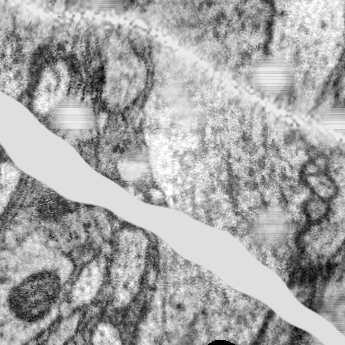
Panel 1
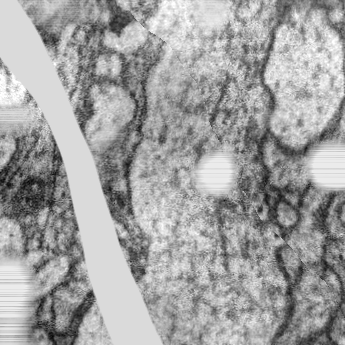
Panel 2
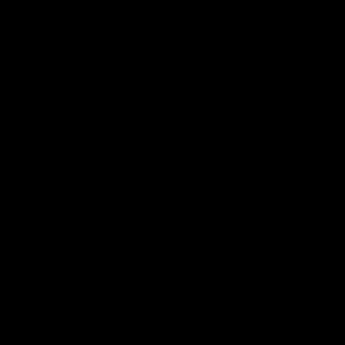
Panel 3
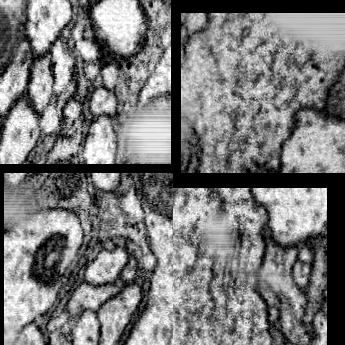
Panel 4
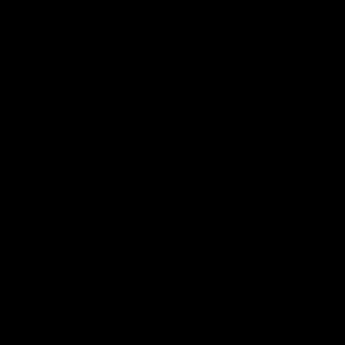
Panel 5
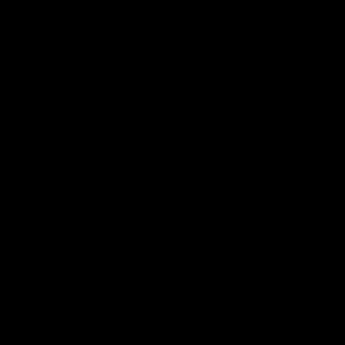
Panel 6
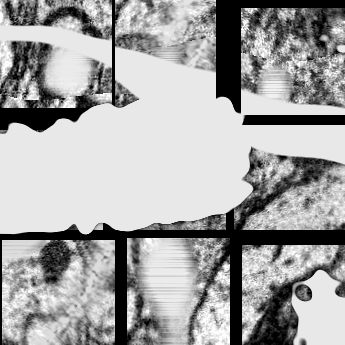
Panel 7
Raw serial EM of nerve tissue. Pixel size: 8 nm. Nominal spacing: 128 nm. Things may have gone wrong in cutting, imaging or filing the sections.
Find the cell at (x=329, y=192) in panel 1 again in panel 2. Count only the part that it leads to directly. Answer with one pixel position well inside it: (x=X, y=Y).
(x=286, y=217)

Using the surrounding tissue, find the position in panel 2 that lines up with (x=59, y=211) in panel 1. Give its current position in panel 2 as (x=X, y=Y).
(x=27, y=208)

